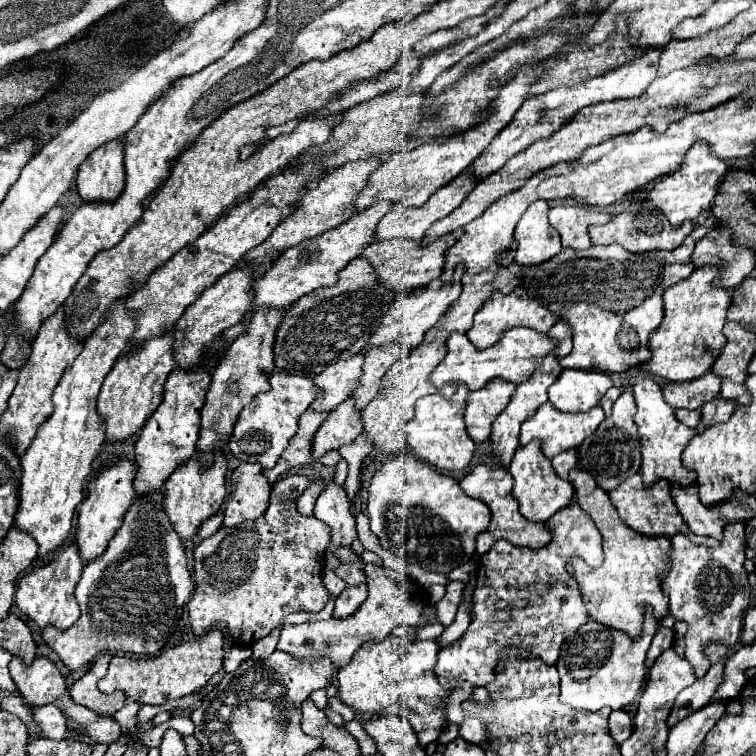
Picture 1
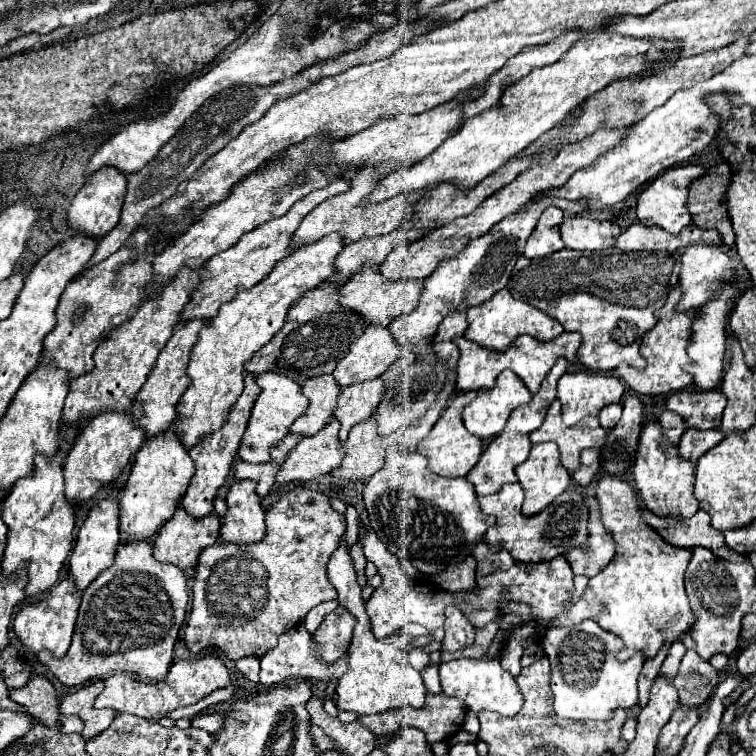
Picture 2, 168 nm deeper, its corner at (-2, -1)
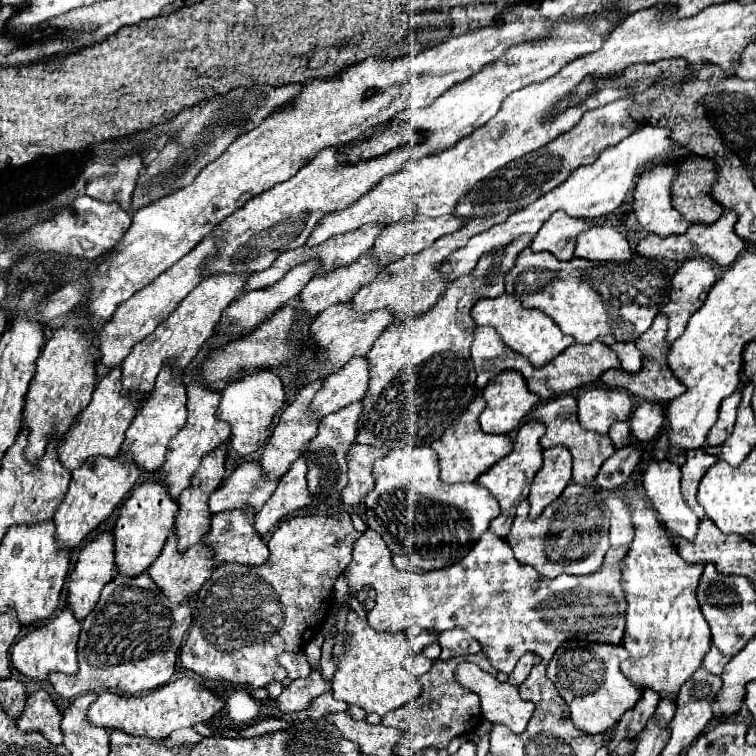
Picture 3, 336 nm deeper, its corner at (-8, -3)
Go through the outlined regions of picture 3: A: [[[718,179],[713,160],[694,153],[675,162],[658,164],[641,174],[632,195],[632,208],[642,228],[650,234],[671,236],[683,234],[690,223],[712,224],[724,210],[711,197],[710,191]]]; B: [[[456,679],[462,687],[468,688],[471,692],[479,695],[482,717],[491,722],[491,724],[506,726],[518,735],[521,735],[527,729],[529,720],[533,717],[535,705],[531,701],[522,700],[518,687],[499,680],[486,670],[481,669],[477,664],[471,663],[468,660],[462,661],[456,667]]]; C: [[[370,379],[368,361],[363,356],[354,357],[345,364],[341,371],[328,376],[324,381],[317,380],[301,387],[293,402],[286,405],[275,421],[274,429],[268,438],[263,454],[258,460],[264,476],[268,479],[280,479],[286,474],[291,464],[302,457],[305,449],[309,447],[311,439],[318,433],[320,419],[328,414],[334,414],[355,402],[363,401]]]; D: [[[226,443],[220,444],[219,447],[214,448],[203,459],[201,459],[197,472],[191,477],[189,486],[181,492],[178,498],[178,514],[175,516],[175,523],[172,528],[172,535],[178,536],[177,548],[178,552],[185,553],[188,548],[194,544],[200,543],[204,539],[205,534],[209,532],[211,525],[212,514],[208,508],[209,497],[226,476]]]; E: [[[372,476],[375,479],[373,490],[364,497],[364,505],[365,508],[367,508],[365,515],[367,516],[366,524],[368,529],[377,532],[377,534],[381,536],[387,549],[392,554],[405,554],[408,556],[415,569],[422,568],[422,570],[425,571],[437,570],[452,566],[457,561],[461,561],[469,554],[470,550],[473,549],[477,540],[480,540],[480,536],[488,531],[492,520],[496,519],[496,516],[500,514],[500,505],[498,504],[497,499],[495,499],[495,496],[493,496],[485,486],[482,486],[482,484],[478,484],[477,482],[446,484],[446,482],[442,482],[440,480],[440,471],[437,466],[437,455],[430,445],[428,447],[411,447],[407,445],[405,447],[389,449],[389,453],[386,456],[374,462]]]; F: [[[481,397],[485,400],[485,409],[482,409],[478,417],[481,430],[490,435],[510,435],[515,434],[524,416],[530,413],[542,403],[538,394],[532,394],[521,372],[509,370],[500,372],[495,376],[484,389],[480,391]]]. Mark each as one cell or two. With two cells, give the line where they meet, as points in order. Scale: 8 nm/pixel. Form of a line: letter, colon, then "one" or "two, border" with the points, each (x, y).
A: two, border (673, 162), (672, 164), (677, 169), (677, 173), (671, 184), (671, 204), (690, 222)
B: one
C: two, border (323, 381), (310, 400), (307, 409), (310, 415), (319, 419)
D: one
E: one
F: one

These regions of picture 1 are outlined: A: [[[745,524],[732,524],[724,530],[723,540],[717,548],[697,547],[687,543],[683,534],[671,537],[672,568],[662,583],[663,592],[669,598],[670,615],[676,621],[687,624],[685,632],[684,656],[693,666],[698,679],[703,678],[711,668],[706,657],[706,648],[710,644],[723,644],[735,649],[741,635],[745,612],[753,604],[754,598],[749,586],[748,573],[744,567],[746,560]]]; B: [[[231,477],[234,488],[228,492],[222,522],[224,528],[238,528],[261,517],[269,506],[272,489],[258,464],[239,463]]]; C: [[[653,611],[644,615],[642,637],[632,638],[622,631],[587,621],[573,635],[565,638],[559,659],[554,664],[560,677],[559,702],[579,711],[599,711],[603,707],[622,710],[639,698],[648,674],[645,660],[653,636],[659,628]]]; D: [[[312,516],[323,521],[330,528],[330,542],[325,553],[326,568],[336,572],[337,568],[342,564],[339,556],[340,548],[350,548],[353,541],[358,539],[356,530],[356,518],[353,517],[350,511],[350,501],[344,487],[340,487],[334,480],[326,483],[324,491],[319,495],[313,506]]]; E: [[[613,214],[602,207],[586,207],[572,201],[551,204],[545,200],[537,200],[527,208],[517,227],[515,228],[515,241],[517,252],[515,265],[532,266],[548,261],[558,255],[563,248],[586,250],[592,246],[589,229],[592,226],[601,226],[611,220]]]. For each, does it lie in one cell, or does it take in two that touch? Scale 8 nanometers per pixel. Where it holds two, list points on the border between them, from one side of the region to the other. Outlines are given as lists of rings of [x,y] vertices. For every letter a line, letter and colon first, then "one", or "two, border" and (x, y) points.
A: one
B: one
C: one
D: one
E: two, border (552, 204), (547, 211), (548, 222), (557, 232), (560, 243), (564, 247)

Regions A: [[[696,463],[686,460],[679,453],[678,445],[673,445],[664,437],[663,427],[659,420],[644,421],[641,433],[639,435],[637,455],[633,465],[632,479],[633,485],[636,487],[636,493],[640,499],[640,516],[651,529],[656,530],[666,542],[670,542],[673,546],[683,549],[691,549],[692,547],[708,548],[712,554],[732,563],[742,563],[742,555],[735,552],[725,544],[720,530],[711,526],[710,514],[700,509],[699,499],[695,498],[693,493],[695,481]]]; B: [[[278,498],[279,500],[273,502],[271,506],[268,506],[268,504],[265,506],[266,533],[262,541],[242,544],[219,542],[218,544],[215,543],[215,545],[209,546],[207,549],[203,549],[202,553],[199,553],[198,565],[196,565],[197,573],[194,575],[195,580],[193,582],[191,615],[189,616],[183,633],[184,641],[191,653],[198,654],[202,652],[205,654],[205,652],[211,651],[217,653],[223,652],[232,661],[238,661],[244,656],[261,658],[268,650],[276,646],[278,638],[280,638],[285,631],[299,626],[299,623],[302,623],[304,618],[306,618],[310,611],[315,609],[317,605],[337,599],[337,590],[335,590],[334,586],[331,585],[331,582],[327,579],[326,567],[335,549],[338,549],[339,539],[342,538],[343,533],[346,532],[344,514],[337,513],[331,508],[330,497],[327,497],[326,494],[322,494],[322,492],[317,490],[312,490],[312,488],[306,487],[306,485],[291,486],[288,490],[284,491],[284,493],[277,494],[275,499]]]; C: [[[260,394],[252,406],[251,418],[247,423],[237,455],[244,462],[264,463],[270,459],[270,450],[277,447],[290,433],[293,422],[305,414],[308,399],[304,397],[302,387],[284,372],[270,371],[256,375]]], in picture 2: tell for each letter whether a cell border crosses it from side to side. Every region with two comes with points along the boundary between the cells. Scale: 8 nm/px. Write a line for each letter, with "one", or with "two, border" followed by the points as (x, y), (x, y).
A: two, border (641, 506), (663, 516), (691, 516), (699, 509)
B: one
C: one

